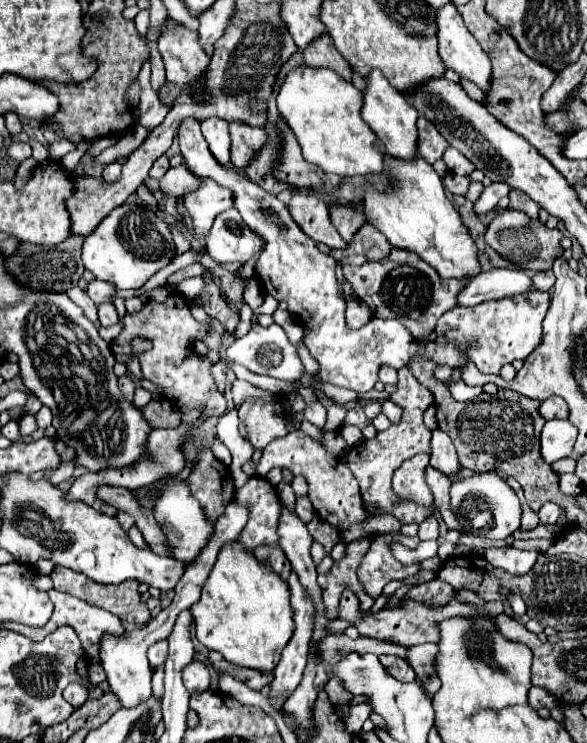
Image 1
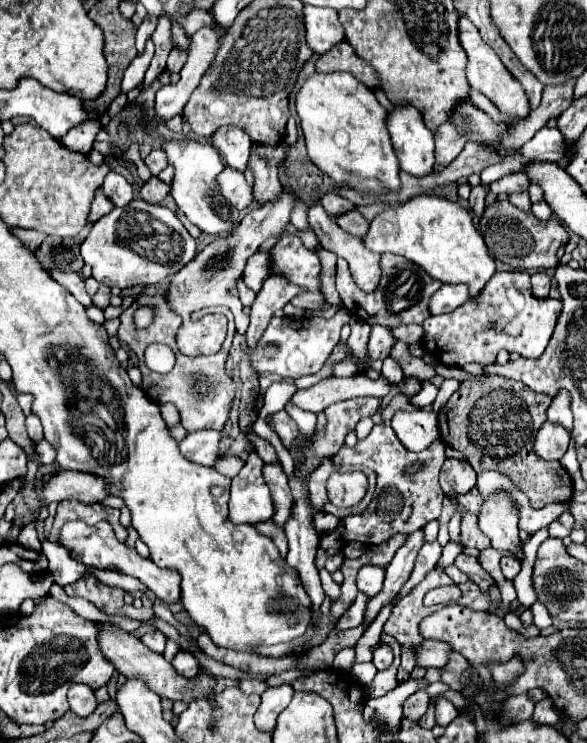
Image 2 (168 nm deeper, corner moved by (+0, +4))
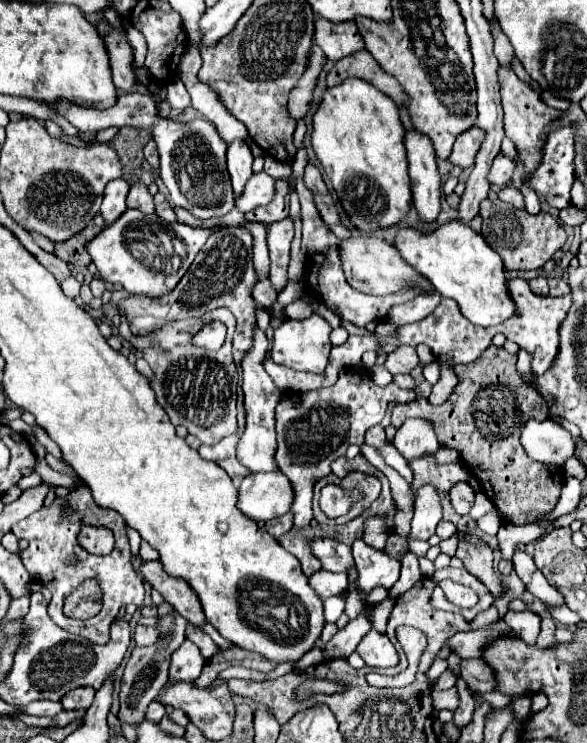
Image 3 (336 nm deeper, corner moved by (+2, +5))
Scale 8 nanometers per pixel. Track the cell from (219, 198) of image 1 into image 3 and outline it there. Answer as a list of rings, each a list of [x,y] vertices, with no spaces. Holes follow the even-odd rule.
[[[266,172],[252,174],[244,186],[244,192],[236,198],[236,208],[242,214],[246,214],[258,206],[266,206],[272,200],[272,194],[274,194],[274,178],[270,178]]]

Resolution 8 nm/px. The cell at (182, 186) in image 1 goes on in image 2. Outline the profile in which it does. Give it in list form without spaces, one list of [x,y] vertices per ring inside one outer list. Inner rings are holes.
[[[158,177],[148,179],[148,181],[140,187],[140,197],[142,197],[146,203],[160,203],[160,201],[164,201],[164,197],[168,197],[168,193],[170,193],[170,185],[162,183]]]

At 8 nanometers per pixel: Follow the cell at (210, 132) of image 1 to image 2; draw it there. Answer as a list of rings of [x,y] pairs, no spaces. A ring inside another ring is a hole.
[[[228,125],[214,133],[212,145],[218,149],[218,153],[222,155],[222,159],[230,169],[244,173],[250,159],[250,145],[252,145],[248,143],[248,139],[250,137],[246,135],[246,131],[242,131],[240,127]]]

